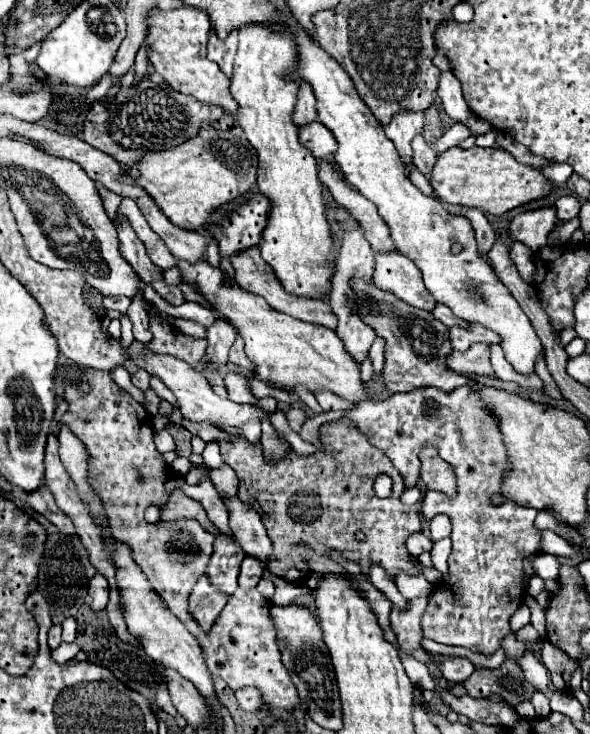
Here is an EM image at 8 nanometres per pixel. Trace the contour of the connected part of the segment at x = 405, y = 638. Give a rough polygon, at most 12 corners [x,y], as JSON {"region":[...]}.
{"region":[[412,599],[408,611],[392,609],[390,623],[408,655],[420,649],[420,615],[428,605]]}

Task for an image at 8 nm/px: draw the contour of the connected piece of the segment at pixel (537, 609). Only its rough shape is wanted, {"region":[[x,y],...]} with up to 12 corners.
{"region":[[526,595],[532,613],[530,623],[540,636],[546,636],[545,610],[534,597]]}

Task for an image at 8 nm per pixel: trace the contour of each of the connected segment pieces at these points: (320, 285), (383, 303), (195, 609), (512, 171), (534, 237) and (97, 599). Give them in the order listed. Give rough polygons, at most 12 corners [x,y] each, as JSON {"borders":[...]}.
{"borders":[[[242,27],[230,93],[272,201],[260,251],[324,299],[336,247],[292,123],[288,33]],[[354,279],[354,311],[386,343],[390,393],[474,379],[448,369],[448,327]],[[202,575],[190,591],[188,611],[200,629],[214,627],[228,597]],[[450,147],[430,183],[442,203],[490,215],[550,195],[508,151]],[[554,209],[520,213],[508,235],[532,253],[548,245]],[[94,575],[88,585],[92,609],[102,611],[108,603],[108,581]]]}

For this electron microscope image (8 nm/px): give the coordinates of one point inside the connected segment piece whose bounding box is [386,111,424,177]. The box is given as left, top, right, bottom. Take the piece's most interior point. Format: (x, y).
(407, 125)

